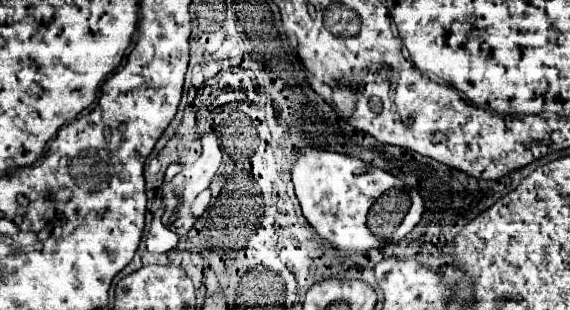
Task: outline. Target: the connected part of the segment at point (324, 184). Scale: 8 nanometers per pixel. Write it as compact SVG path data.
M302 147L298 149L298 157L292 165L292 181L304 217L316 229L316 233L328 239L338 251L368 251L386 245L386 241L378 241L378 237L366 229L366 213L386 189L402 185L402 179L374 165L366 165L356 157Z

